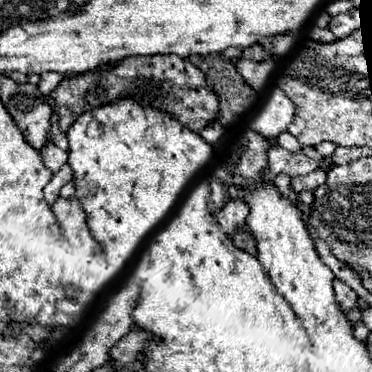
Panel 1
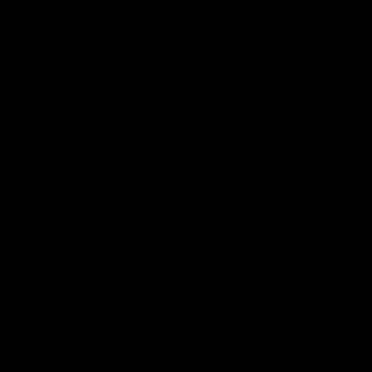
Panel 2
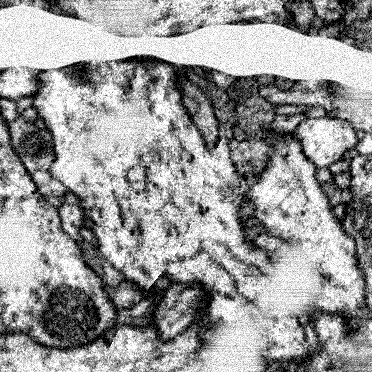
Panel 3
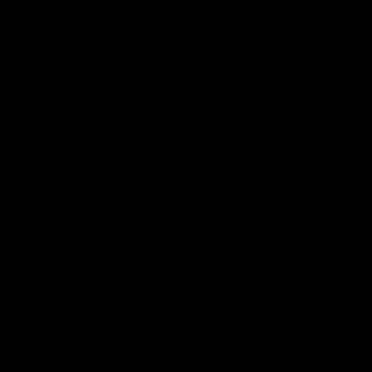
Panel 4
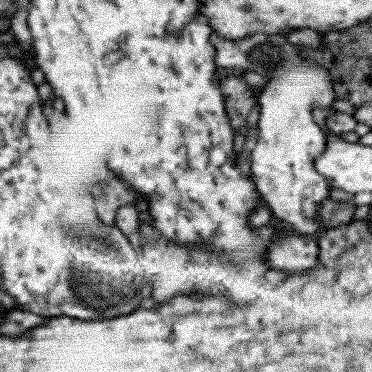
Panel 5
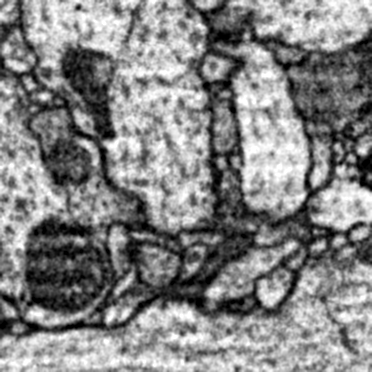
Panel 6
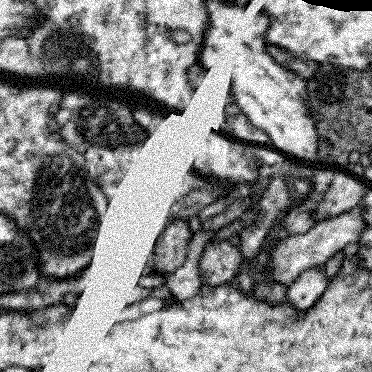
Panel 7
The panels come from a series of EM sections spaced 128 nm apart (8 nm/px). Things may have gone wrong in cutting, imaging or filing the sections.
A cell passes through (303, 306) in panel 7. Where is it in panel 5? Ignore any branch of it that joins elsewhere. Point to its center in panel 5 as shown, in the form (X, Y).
(292, 254)

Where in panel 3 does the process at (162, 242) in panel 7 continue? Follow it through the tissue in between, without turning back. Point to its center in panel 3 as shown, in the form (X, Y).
(72, 216)

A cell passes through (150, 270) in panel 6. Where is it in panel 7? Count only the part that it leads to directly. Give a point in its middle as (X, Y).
(219, 262)

